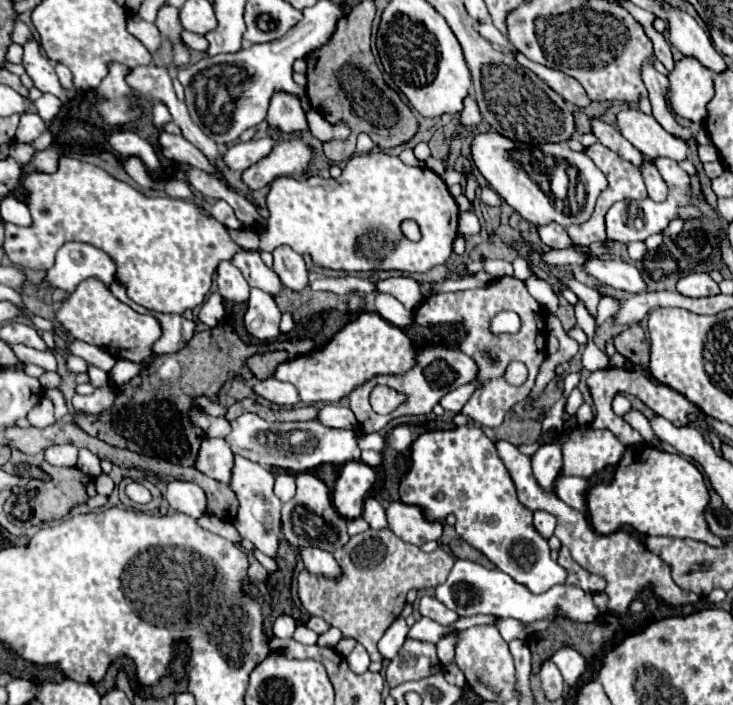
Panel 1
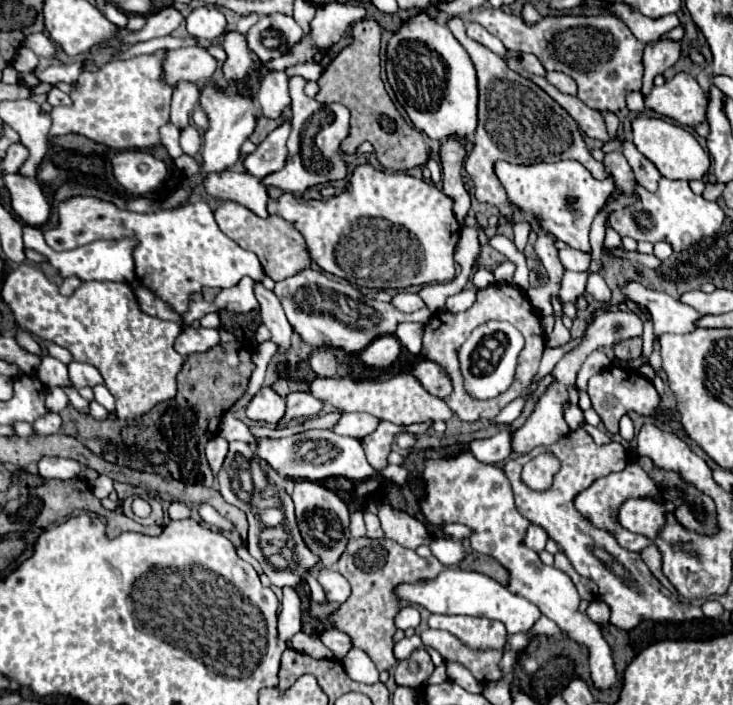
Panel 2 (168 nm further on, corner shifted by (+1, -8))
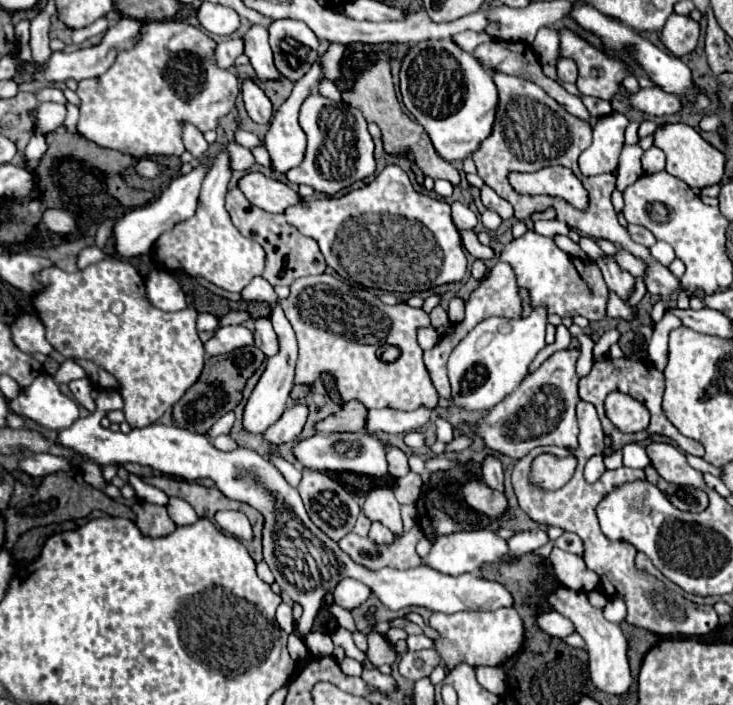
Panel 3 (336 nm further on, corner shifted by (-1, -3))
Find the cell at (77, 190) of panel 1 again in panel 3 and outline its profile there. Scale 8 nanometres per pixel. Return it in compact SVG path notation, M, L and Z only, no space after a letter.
M225 152L219 154L211 170L219 170L219 174L211 172L205 176L197 212L189 220L179 222L175 228L157 238L153 246L153 262L161 266L159 270L171 274L185 272L189 276L201 276L223 290L241 292L241 288L245 288L251 278L263 274L265 250L255 240L241 236L229 220L229 214L225 210L225 194L227 182L231 178L231 168Z

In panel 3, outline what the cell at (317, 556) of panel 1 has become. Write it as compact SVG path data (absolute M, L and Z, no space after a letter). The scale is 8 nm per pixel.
M343 578L343 580L333 588L333 598L335 598L335 602L337 602L339 606L347 608L347 610L353 610L353 608L357 608L359 604L363 604L363 602L369 598L369 594L371 594L371 590L369 590L365 584L353 580L353 578Z

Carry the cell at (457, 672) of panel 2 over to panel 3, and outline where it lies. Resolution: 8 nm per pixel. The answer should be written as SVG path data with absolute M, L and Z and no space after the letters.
M409 636L407 646L409 650L423 650L423 648L435 648L435 642L427 636Z

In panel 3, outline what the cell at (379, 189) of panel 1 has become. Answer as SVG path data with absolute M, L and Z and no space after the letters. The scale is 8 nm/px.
M387 166L375 176L373 182L351 190L341 198L327 196L311 202L301 200L285 210L285 218L289 224L297 226L299 232L305 232L305 236L311 236L319 242L327 264L341 278L349 282L353 278L363 288L379 288L387 292L421 292L439 284L459 282L467 268L467 258L461 246L459 230L451 220L449 204L445 200L437 200L429 194L413 190L407 174L399 166Z

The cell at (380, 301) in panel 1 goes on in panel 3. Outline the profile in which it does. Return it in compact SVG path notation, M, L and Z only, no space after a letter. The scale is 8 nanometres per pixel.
M423 326L417 330L417 342L423 350L433 348L433 344L437 344L437 340L439 340L439 332L433 330L433 326Z

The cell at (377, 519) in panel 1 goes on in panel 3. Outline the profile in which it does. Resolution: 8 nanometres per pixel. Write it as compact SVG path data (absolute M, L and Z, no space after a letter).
M373 522L371 524L371 530L369 530L369 538L377 544L387 544L389 540L393 540L393 532L389 532L381 522Z

